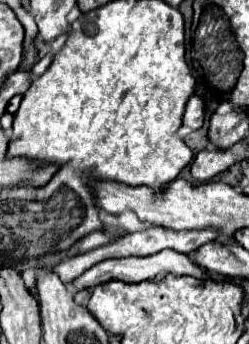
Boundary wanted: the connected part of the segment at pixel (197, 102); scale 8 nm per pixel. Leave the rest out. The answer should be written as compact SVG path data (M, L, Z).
M192 96L186 104L186 112L184 112L184 126L198 130L204 124L204 112L206 112L206 100L202 96Z

